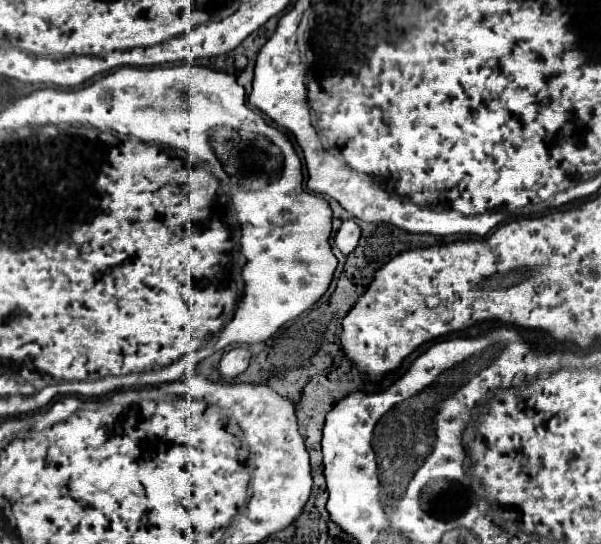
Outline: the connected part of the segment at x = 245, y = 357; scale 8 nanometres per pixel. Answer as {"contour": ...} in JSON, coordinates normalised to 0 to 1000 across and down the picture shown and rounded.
{"contour":[[[406,636],[383,643],[379,651],[373,651],[373,658],[369,658],[369,665],[366,665],[366,684],[369,684],[369,691],[376,691],[379,699],[393,695],[396,688],[403,688],[403,684],[413,676],[416,658],[419,658],[419,647],[416,647],[413,640],[406,640]]]}

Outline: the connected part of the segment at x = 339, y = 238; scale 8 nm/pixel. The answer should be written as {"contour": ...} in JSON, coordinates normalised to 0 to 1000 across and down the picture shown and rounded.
{"contour":[[[576,404],[576,408],[569,408],[566,423],[559,426],[556,445],[559,445],[559,452],[566,456],[569,467],[582,467],[582,463],[592,456],[596,438],[599,438],[599,419],[596,419],[596,412],[592,412],[589,404]]]}

